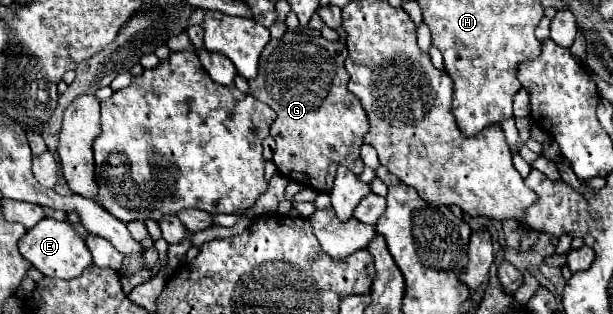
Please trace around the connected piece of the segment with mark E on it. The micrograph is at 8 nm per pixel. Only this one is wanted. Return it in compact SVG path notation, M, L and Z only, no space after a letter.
M44 218L40 220L34 228L26 232L26 236L20 238L18 242L20 254L32 262L36 270L40 270L48 278L62 278L70 280L76 278L92 264L92 254L86 248L86 242L80 234L74 232L74 228L68 222L60 222L54 218Z

